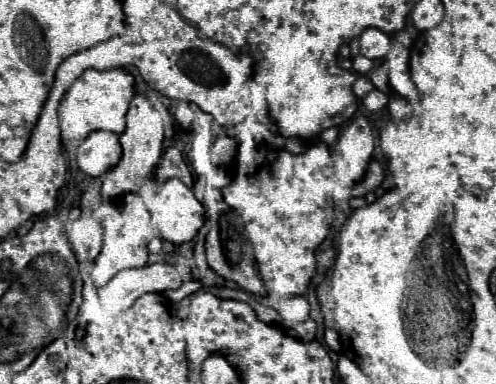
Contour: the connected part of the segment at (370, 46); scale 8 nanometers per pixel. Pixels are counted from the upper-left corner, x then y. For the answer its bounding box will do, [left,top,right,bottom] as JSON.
[360,28,390,60]

